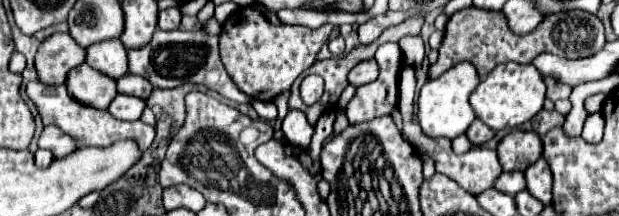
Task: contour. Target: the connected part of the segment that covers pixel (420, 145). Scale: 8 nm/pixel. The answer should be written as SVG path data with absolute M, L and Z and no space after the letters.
M410 112L410 116L402 116L402 120L404 120L402 136L404 136L408 142L412 142L412 144L418 148L418 152L430 154L430 156L434 158L434 162L436 162L436 172L446 174L446 176L452 178L456 184L460 184L460 188L464 188L466 192L478 196L480 192L492 188L494 182L496 182L496 178L502 174L502 166L500 166L498 154L496 154L494 150L474 146L474 148L470 148L466 154L454 154L454 150L452 150L452 140L450 140L450 138L430 138L430 136L426 136L426 134L422 132L420 124L414 122L414 112Z

